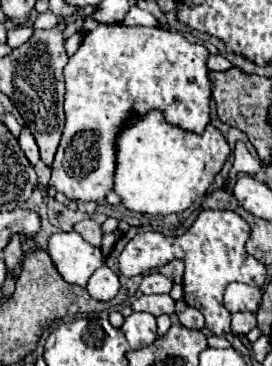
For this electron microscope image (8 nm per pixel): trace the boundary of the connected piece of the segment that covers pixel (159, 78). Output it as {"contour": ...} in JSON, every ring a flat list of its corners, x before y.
{"contour":[[100,24,96,30,90,30,80,48,64,68,66,78,66,126,62,132,60,146,56,150,52,162,52,178,48,186,54,186,56,192,62,192,70,200,84,200,84,202,104,202,106,194,112,190,112,176,116,166,114,154,114,138,128,116,136,112,148,110,162,110,170,124,176,124,184,130,200,134,206,124,210,122,210,96,212,84,208,78,208,50,202,44,188,42,182,34,152,26,136,26,128,28,124,24]]}

